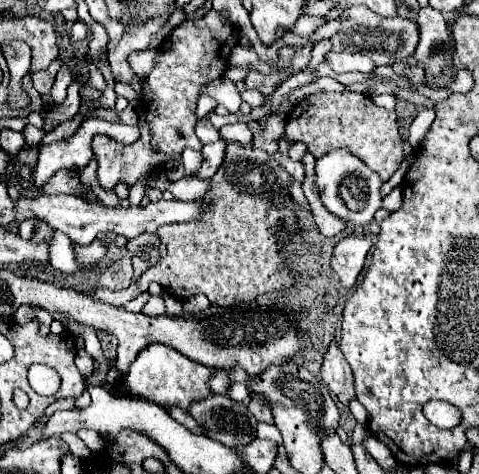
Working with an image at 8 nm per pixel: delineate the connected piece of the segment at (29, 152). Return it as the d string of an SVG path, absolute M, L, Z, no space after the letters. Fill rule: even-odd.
M24 146L18 154L18 162L28 164L28 166L34 166L36 158L38 158L38 148L30 148L30 146Z

